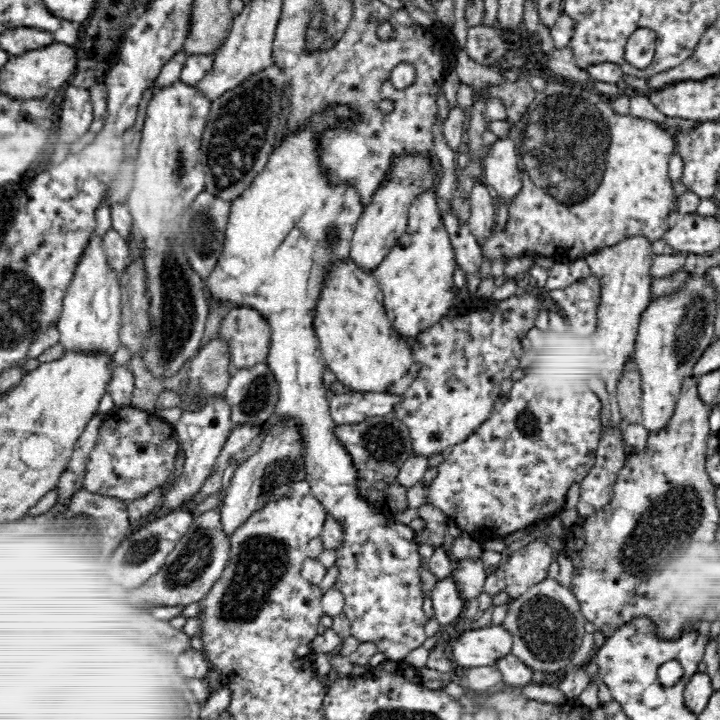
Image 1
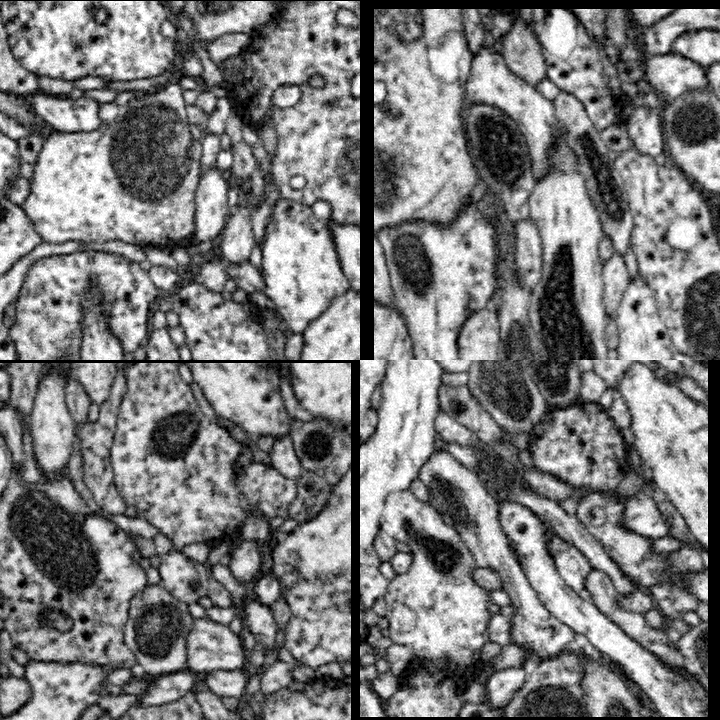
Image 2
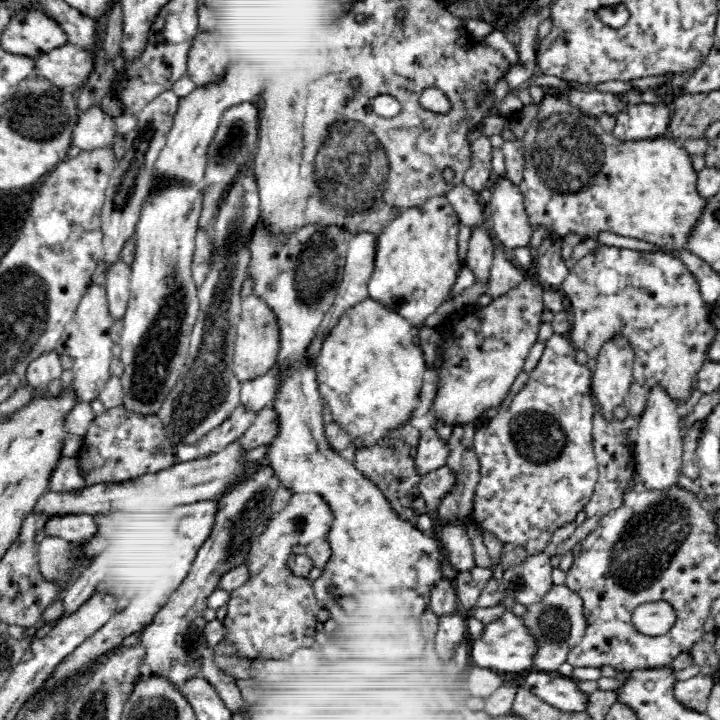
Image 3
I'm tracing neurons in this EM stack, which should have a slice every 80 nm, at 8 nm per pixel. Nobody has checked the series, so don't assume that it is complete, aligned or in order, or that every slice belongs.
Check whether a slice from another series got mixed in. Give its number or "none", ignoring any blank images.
none

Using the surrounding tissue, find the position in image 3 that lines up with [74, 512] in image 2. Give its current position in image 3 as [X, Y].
[635, 510]

